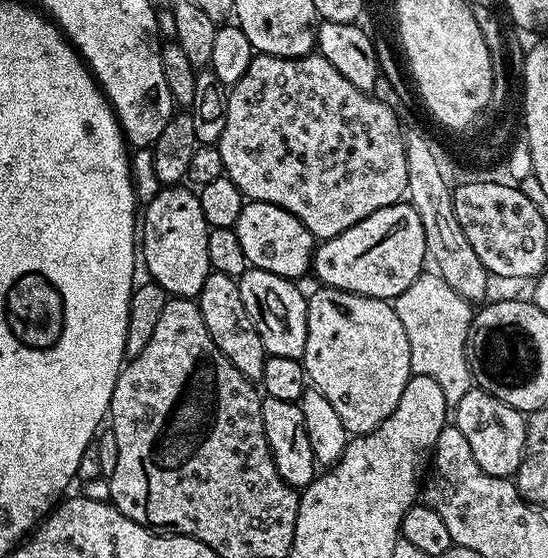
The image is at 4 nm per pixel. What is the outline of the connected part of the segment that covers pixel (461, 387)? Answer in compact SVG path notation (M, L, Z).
M432 270L421 274L407 292L398 297L400 321L410 342L410 366L413 373L434 378L450 402L460 400L473 383L472 371L468 368L470 312L460 306L461 301L453 295L452 288Z

